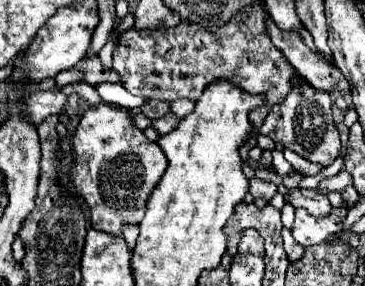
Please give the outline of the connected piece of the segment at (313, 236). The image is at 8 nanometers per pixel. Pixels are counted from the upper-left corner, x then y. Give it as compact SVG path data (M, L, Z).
M296 208L296 220L292 226L292 236L300 246L322 244L330 234L342 230L342 220L348 214L348 208L332 210L330 218L310 218L304 208Z

